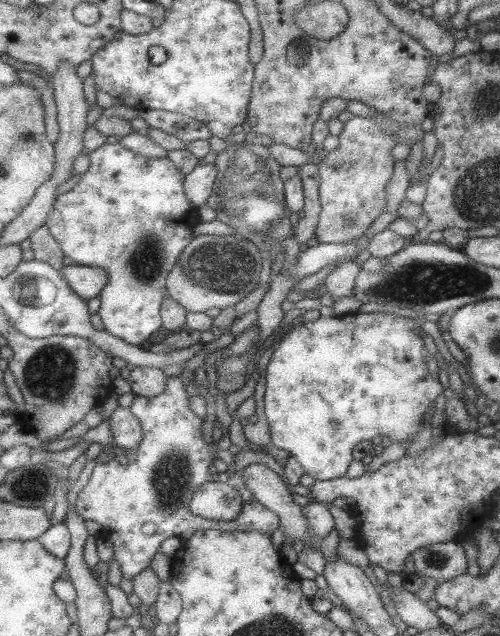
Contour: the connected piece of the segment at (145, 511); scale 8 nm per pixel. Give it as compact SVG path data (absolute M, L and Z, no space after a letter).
M170 377L169 389L154 398L139 395L134 401L131 410L140 418L145 430L145 440L137 450L137 460L127 465L120 464L108 452L102 451L96 458L92 477L88 485L81 491L78 497L77 510L87 520L94 520L99 523L102 528L110 532L110 538L114 541L116 547L116 558L121 565L125 578L133 580L144 570L153 567L156 556L162 548L162 544L181 534L186 534L188 530L195 531L196 535L206 533L225 532L234 533L235 531L259 530L264 534L274 534L278 528L282 527L281 516L268 508L250 487L246 484L243 471L236 473L238 476L238 490L244 494L244 508L240 511L240 516L234 520L212 520L197 515L192 509L192 501L194 500L196 491L204 486L207 482L216 479L216 475L212 474L212 452L210 446L206 442L204 436L204 418L200 418L192 408L190 408L190 396L186 394L182 378Z

